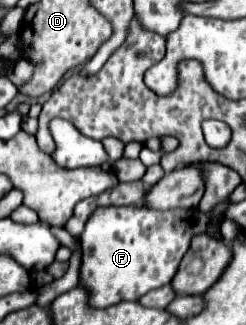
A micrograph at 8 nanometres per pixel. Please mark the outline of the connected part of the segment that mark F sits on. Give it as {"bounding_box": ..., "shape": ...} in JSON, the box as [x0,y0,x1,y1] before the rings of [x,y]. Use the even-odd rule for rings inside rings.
{"bounding_box":[80,206,218,308],"shape":[[[140,206],[98,208],[88,220],[82,234],[84,254],[82,254],[82,268],[80,268],[80,284],[92,292],[90,304],[98,308],[108,308],[124,300],[140,300],[146,292],[160,288],[164,284],[170,284],[196,232],[218,234],[218,228],[210,224],[210,216],[200,212],[198,208],[176,210],[176,212],[144,212],[144,208]]]}

